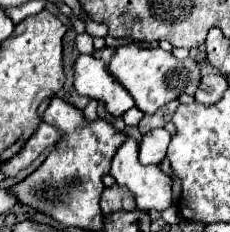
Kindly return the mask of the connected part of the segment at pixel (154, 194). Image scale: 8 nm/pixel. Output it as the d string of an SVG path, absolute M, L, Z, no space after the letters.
M128 136L112 158L110 174L116 182L136 196L138 210L166 210L174 206L172 178L158 166L142 166L138 162L138 144Z

